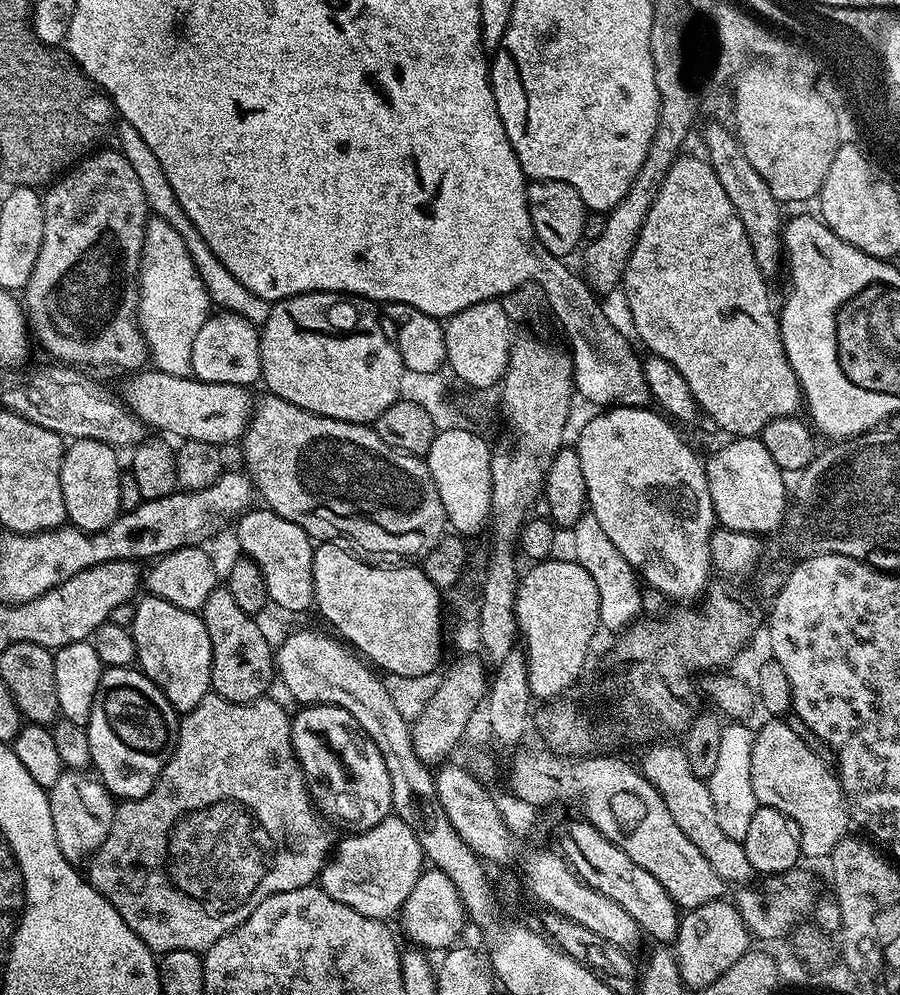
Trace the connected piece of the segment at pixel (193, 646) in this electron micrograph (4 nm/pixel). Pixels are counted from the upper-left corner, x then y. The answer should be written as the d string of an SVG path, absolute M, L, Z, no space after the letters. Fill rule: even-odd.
M157 596L135 601L136 613L130 629L136 643L135 663L166 694L170 706L183 714L194 710L212 687L212 647L199 612L182 610Z

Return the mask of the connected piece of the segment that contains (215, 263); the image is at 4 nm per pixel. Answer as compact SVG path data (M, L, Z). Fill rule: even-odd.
M120 120L114 130L115 136L118 140L118 144L116 144L117 149L123 154L130 166L133 167L134 174L137 175L138 182L141 183L142 192L146 195L149 211L157 219L166 221L168 225L178 231L179 237L185 243L186 250L190 253L191 261L207 290L207 294L209 294L211 305L221 311L236 313L240 317L246 318L251 324L257 326L264 324L270 316L272 304L266 299L258 298L256 294L242 286L222 266L222 262L219 262L218 258L214 258L210 246L206 245L206 240L202 238L202 234L199 233L198 228L194 226L185 211L182 210L181 203L178 202L177 195L174 194L173 187L170 186L169 179L166 178L165 171L159 165L158 158L155 157L154 152L143 141L142 136L138 134L138 130L135 130L134 126L130 126L125 120Z

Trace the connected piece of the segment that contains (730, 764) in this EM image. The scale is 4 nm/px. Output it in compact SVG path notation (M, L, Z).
M725 723L721 730L714 772L706 780L722 830L729 838L741 842L746 838L750 821L754 819L758 807L754 798L754 785L750 782L750 753L754 751L755 737L755 731L747 723Z

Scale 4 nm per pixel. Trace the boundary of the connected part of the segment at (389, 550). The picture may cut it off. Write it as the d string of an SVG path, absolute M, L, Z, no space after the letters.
M264 394L255 401L243 444L243 467L252 477L252 487L259 499L261 496L264 499L261 501L274 514L282 514L282 518L302 526L313 541L336 542L341 539L339 536L349 536L368 552L420 558L446 535L446 510L442 510L442 498L438 498L427 463L419 456L386 446L375 427L319 416L277 396Z

